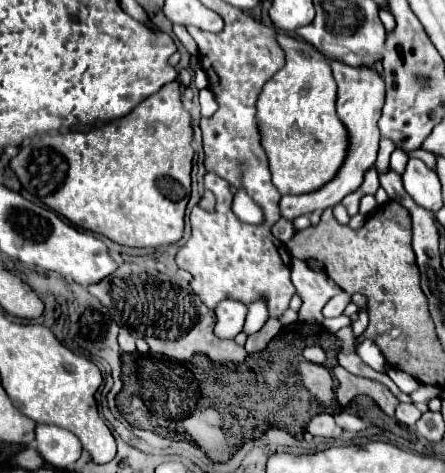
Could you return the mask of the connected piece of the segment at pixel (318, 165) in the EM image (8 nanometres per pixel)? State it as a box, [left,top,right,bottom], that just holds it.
[257,33,349,195]

